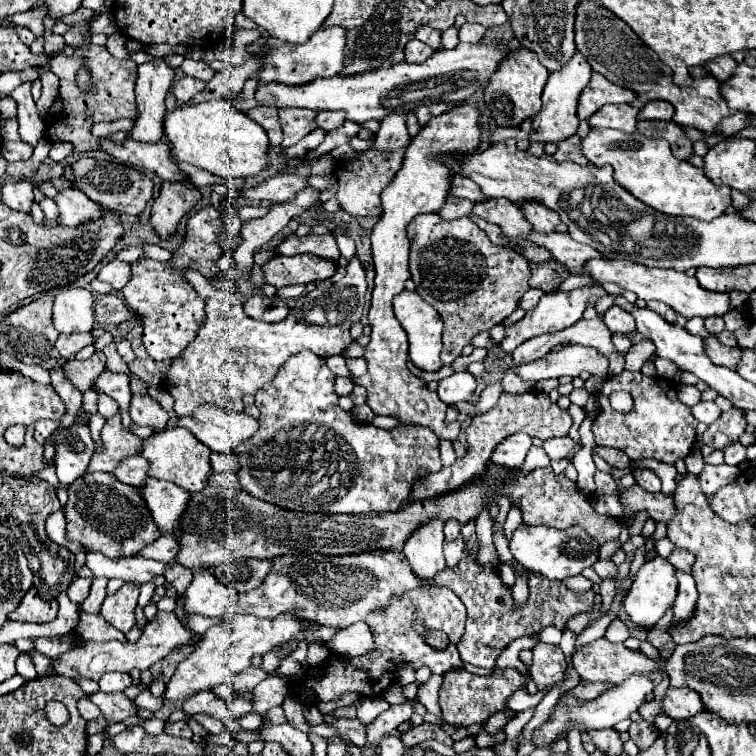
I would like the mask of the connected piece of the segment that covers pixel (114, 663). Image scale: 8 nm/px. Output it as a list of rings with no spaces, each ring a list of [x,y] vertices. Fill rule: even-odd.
[[[159,611],[159,615],[149,621],[145,626],[145,633],[139,637],[137,643],[87,643],[81,649],[73,649],[67,651],[63,655],[59,655],[57,663],[55,663],[55,673],[63,675],[63,677],[87,677],[87,679],[95,679],[99,681],[101,675],[109,673],[109,671],[131,671],[133,667],[137,669],[149,669],[153,663],[161,661],[163,657],[167,657],[173,649],[183,647],[183,645],[191,645],[191,643],[199,643],[201,637],[191,633],[189,629],[185,629],[179,619],[175,617],[175,613],[163,613]],[[159,617],[159,619],[157,619]]]

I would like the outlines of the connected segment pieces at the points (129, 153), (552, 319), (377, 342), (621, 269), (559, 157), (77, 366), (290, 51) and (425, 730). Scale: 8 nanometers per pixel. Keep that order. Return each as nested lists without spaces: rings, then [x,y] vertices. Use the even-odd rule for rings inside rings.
[[[105,141],[105,153],[121,159],[123,163],[139,169],[153,171],[159,179],[171,181],[171,183],[185,183],[193,187],[189,181],[189,175],[185,175],[177,163],[169,155],[169,145],[165,141],[153,143],[153,145],[137,145],[137,141],[125,141],[123,145],[117,145],[113,141]]]
[[[581,287],[581,289],[573,289],[573,291],[557,291],[557,293],[545,293],[537,307],[527,311],[523,315],[523,319],[519,319],[515,325],[509,325],[505,327],[505,339],[501,341],[501,349],[505,353],[513,353],[517,345],[521,345],[523,341],[531,339],[531,337],[537,337],[537,335],[543,335],[543,333],[555,333],[555,331],[563,331],[565,327],[573,325],[577,319],[581,319],[581,313],[585,311],[585,305],[587,305],[587,299],[595,295],[597,299],[605,295],[605,289],[603,287]]]
[[[459,105],[451,111],[433,117],[427,127],[411,141],[405,153],[403,167],[395,175],[395,179],[385,187],[381,193],[383,215],[379,223],[373,227],[371,245],[373,245],[373,265],[375,265],[375,289],[371,299],[369,323],[373,327],[371,341],[365,347],[367,359],[367,373],[355,377],[353,383],[367,389],[367,405],[373,409],[375,415],[389,415],[399,419],[401,425],[423,425],[433,429],[437,437],[455,441],[459,437],[459,423],[445,425],[445,411],[447,405],[439,401],[435,391],[425,387],[425,381],[415,377],[407,369],[407,337],[393,313],[393,297],[405,289],[405,281],[411,277],[407,269],[409,261],[409,237],[407,225],[421,213],[439,213],[449,197],[451,177],[455,175],[453,169],[443,161],[449,155],[463,157],[477,149],[479,145],[479,111],[475,105]]]
[[[597,257],[589,259],[583,267],[583,271],[595,279],[597,283],[611,281],[623,289],[629,289],[637,295],[641,301],[663,301],[669,307],[673,307],[679,315],[693,319],[693,317],[713,317],[713,315],[725,315],[729,311],[729,295],[727,293],[713,293],[707,289],[701,289],[695,277],[687,277],[685,273],[679,273],[675,269],[651,269],[645,265],[639,265],[629,259],[607,259]]]
[[[573,135],[569,137],[569,141],[561,141],[561,145],[557,145],[557,153],[553,155],[555,161],[573,161],[573,163],[579,163],[579,165],[587,165],[589,161],[585,161],[585,157],[581,157],[581,149],[577,149],[577,145],[581,143],[579,135]]]
[[[97,351],[93,357],[89,357],[87,361],[77,361],[71,359],[63,365],[63,373],[65,377],[75,385],[75,389],[79,389],[81,393],[91,389],[93,381],[97,379],[99,373],[105,371],[105,355],[101,351]]]
[[[341,27],[321,29],[301,45],[279,43],[277,47],[269,49],[269,53],[263,59],[263,67],[259,71],[259,85],[267,85],[273,81],[283,85],[307,85],[319,77],[333,77],[343,69],[343,57],[345,57],[345,31]]]
[[[423,723],[423,725],[419,725],[419,727],[411,729],[411,731],[405,731],[401,735],[401,739],[403,739],[403,743],[405,743],[407,749],[411,749],[415,745],[421,745],[421,743],[425,743],[429,739],[436,739],[440,743],[450,747],[454,744],[451,736],[443,730],[441,725],[431,725],[431,723]]]

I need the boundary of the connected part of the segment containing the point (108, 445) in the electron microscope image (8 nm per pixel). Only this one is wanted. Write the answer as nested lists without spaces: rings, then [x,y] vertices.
[[[115,415],[107,419],[105,427],[101,429],[101,443],[103,443],[103,449],[93,453],[87,473],[113,471],[113,465],[117,465],[121,457],[137,455],[137,449],[141,449],[143,439],[125,429],[119,421],[119,415]]]

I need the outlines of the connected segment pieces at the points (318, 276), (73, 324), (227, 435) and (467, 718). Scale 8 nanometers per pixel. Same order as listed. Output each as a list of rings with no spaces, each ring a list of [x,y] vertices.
[[[305,253],[305,255],[275,255],[263,265],[265,281],[275,287],[287,287],[297,283],[315,283],[333,277],[337,271],[337,263]]]
[[[65,289],[53,301],[53,327],[59,333],[87,333],[93,329],[95,297],[89,289]]]
[[[199,405],[193,415],[179,417],[175,425],[189,429],[203,445],[217,453],[231,453],[257,431],[257,419],[215,405]]]
[[[495,668],[487,677],[467,673],[465,669],[453,669],[443,675],[443,685],[439,689],[439,707],[443,719],[447,723],[461,723],[461,725],[483,723],[497,709],[505,709],[507,697],[513,695],[521,685],[523,685],[523,675],[513,668]]]

